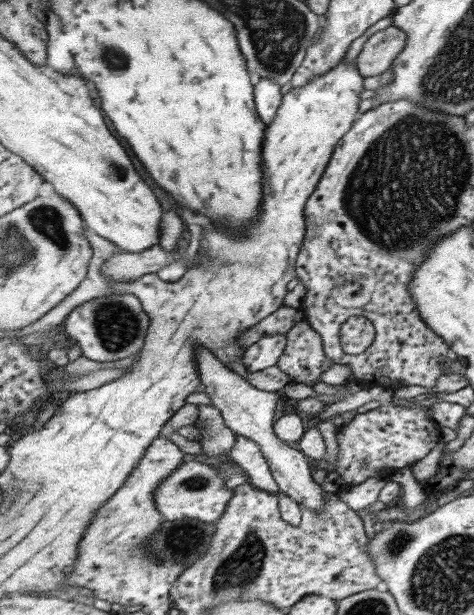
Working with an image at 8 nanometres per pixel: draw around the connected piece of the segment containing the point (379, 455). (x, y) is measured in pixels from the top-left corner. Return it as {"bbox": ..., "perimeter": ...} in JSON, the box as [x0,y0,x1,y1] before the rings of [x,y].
{"bbox":[333,405,445,488],"perimeter":[[[387,405],[358,413],[348,424],[337,430],[339,452],[333,470],[343,481],[342,488],[357,486],[368,478],[384,478],[405,466],[413,466],[425,458],[439,442],[444,441],[445,430],[423,408],[405,408]]]}

